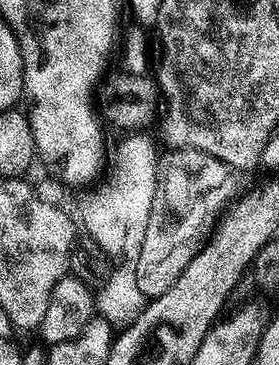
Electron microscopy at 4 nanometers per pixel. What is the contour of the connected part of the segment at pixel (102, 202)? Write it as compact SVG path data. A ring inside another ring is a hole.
M130 134L118 148L118 154L113 155L114 173L110 176L110 184L99 190L98 196L90 196L86 200L86 232L89 239L98 243L99 248L110 248L110 252L118 252L118 261L113 264L115 269L133 276L134 267L140 258L140 246L144 242L144 230L148 230L148 214L154 209L154 194L158 185L158 158L160 148L157 148L146 134Z

